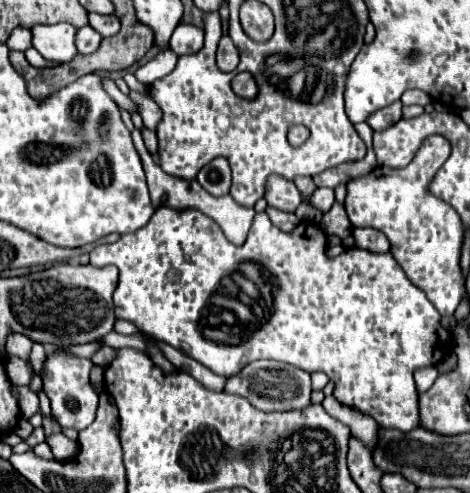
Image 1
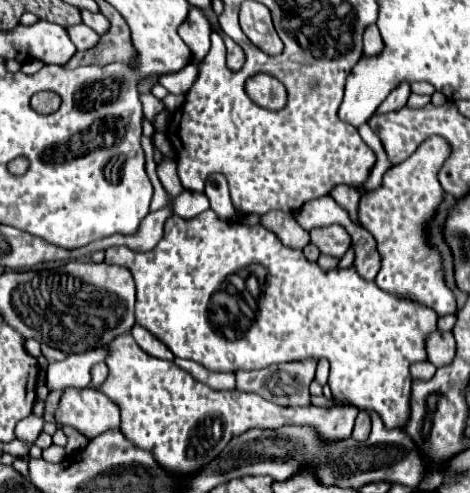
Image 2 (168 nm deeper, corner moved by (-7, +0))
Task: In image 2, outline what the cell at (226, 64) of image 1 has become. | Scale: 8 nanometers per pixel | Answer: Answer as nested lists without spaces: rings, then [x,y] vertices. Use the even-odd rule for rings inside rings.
[[[223,36],[223,40],[225,40],[225,46],[227,46],[227,66],[231,70],[239,70],[243,66],[243,62],[245,62],[243,50],[229,36]]]

